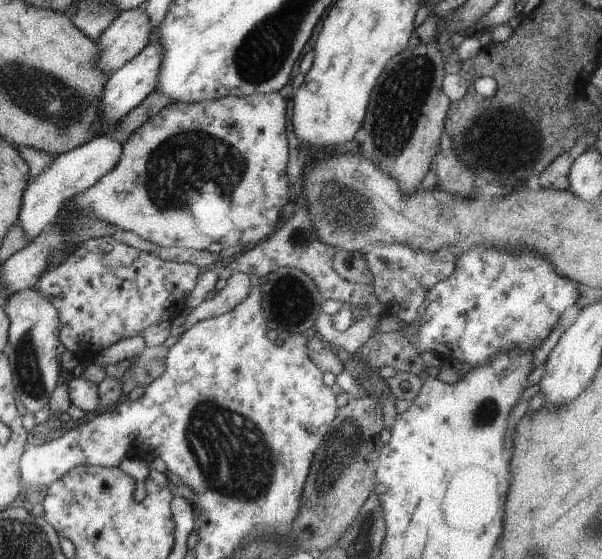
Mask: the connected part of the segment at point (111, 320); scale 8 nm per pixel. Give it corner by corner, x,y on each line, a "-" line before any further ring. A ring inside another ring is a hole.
104,236
100,238
92,238
92,240
84,240
84,242
77,243
77,246
75,243
74,250
68,252
68,256
66,256
58,266
52,266
50,270
44,271
44,274
40,276
40,280
36,282
33,289
36,290
36,292
48,296
50,304
53,304
54,308
58,310
58,320
60,324
60,328
58,328
58,336
60,342
64,344
70,352
73,352
80,361
86,361
94,359
101,350
108,348
108,346
112,346
112,344
115,344
118,340
120,341
124,338
136,336
142,332
144,328
148,328
148,326
152,326
152,324
160,324
161,322
168,320
172,322
176,316
187,308
186,298
188,298
190,292
194,290
201,272
202,270
198,268
196,264
162,260
162,258
158,258
158,256
154,256
154,254
150,254
150,252
140,251
128,244
118,242
117,240
114,240
112,236

